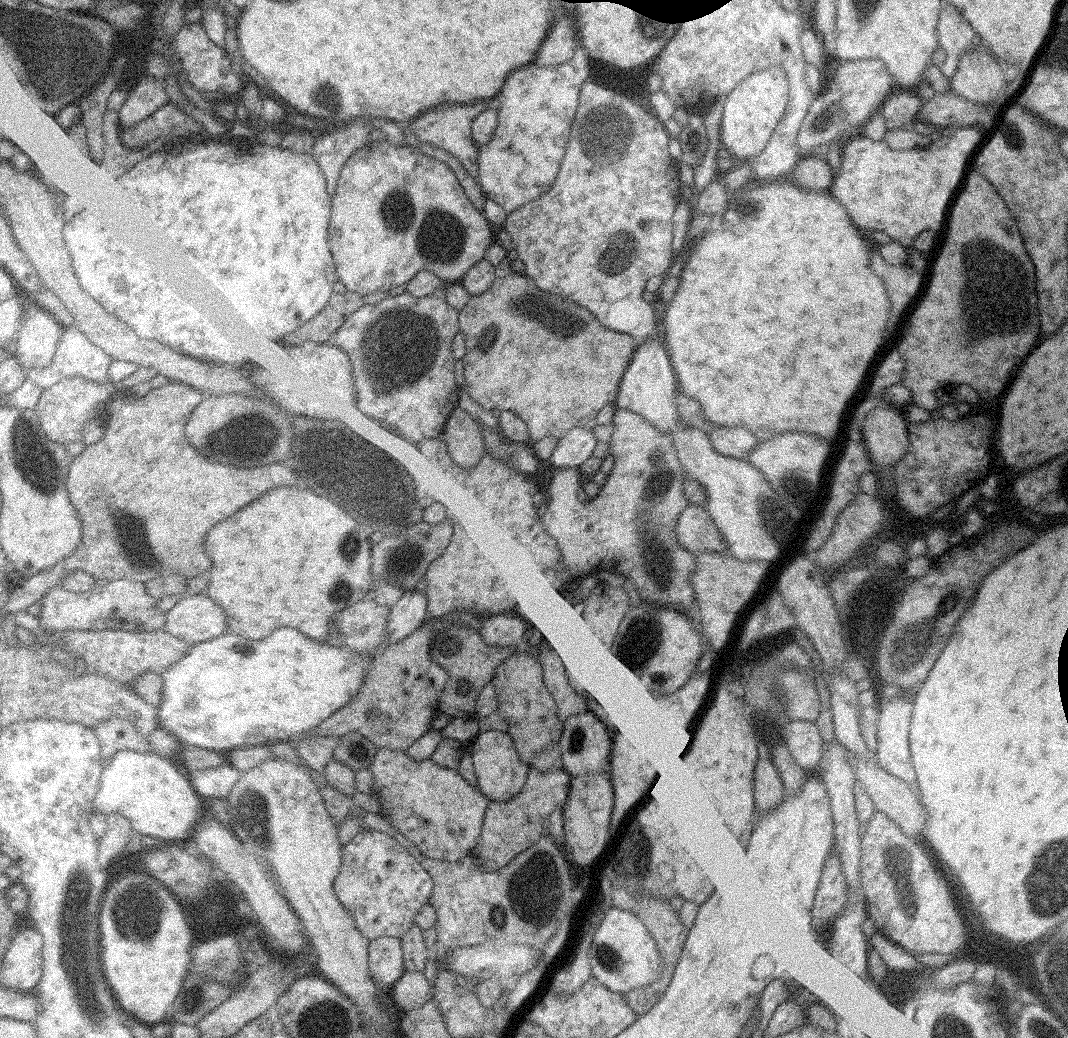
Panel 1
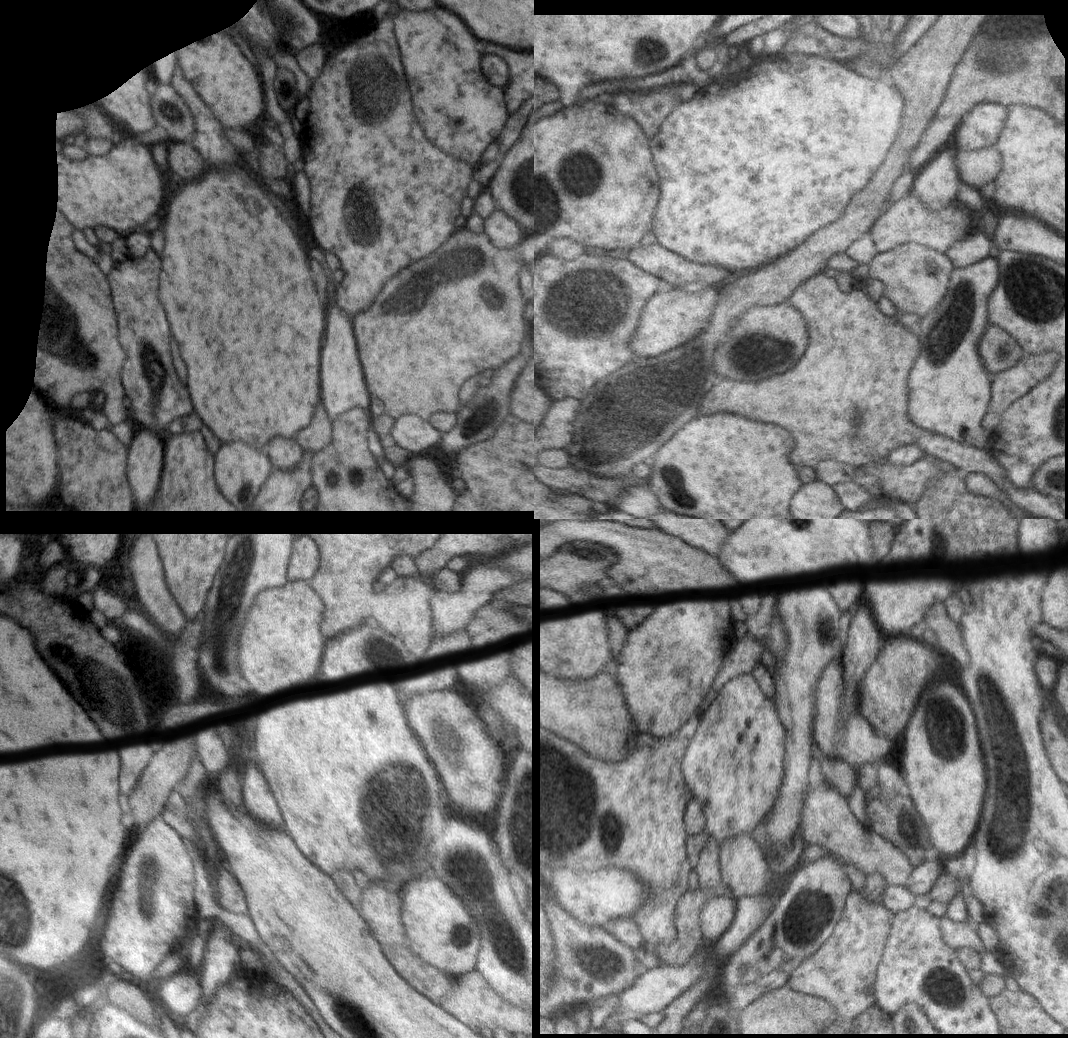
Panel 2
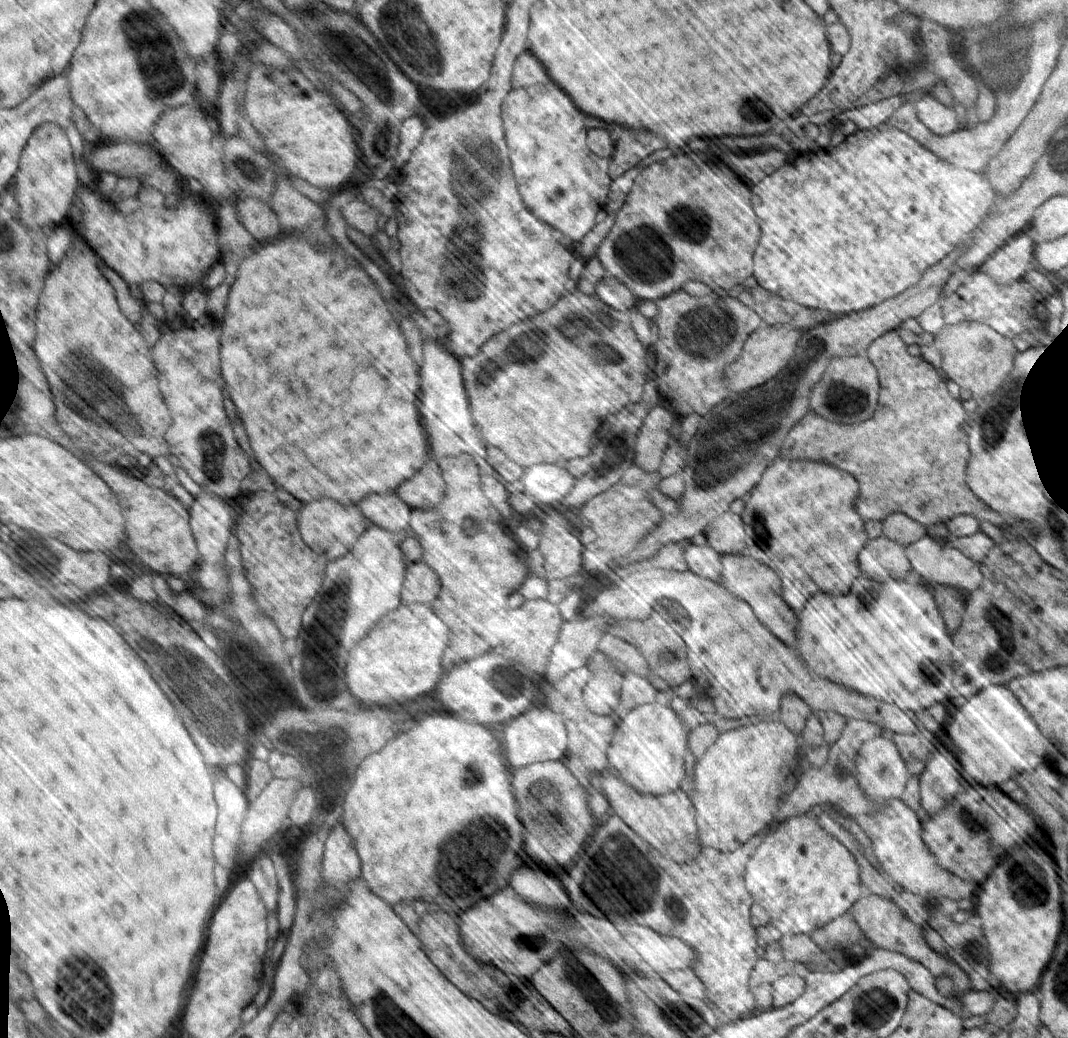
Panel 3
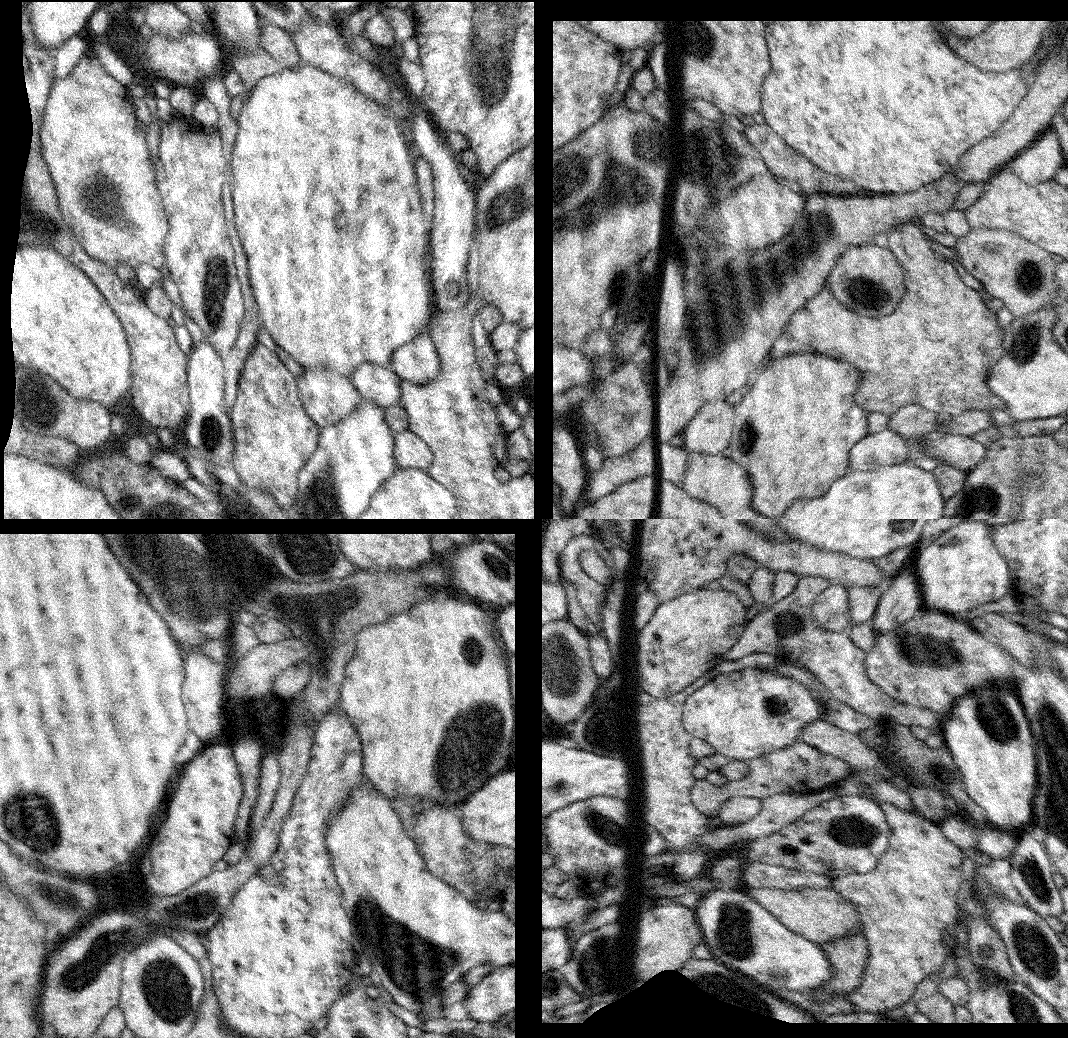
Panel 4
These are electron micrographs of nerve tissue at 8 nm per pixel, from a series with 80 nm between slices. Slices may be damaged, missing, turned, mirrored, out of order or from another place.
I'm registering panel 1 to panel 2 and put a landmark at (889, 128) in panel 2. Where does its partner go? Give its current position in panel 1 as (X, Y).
(74, 257)

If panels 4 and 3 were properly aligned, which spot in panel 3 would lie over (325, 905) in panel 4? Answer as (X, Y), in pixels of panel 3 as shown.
(344, 1017)

